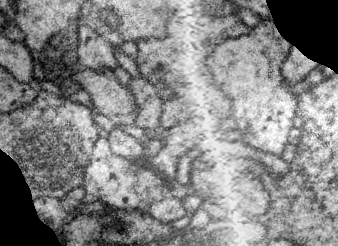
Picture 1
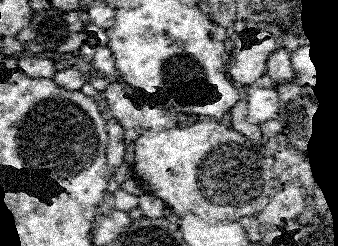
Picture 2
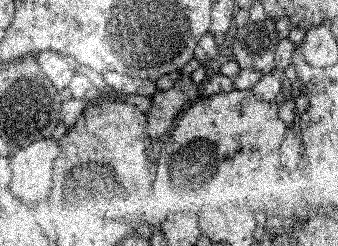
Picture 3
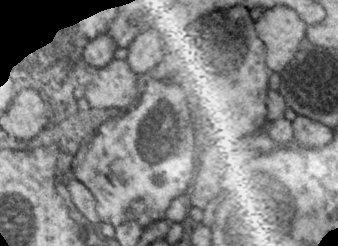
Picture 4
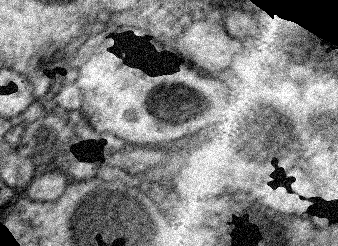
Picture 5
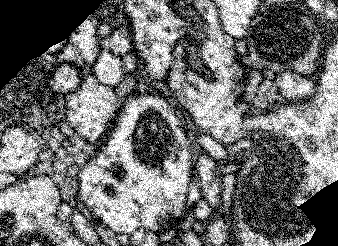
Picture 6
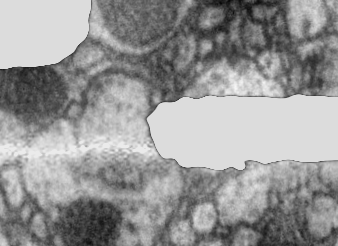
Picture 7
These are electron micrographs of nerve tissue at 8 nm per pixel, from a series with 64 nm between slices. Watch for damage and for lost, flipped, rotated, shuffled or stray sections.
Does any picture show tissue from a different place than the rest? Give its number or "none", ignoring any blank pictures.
1

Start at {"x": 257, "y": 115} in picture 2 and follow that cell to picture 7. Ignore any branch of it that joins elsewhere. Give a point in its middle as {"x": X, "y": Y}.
{"x": 203, "y": 215}

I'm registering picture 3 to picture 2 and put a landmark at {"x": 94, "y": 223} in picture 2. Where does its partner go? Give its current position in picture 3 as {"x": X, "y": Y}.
{"x": 59, "y": 55}

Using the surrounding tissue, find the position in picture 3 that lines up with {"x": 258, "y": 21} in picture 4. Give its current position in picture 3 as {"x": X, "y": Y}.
{"x": 48, "y": 191}

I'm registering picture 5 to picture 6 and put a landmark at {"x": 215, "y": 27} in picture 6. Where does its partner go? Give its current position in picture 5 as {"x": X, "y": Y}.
{"x": 260, "y": 169}

